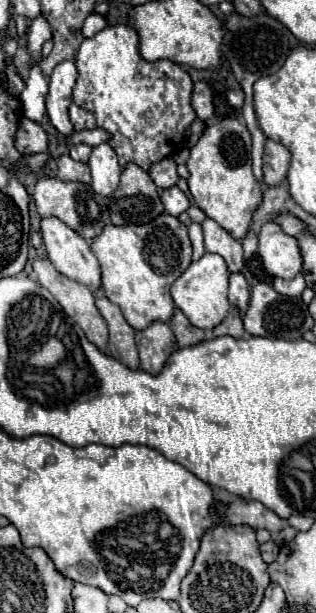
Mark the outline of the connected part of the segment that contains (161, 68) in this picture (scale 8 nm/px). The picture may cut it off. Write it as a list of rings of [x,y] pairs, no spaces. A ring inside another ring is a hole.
[[[115,24],[103,28],[93,38],[83,40],[75,64],[79,70],[79,80],[73,88],[73,102],[85,108],[87,112],[93,112],[97,126],[111,134],[109,144],[117,152],[121,168],[125,168],[127,162],[135,162],[137,166],[149,172],[149,168],[155,162],[173,156],[185,146],[185,130],[197,118],[195,110],[191,108],[193,82],[189,74],[171,60],[157,60],[157,62],[143,60],[139,54],[139,34],[135,28],[127,24]]]

